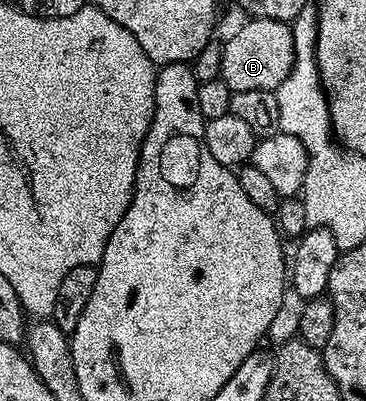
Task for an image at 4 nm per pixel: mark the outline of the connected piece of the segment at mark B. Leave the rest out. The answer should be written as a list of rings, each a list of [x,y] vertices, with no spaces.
[[[249,18],[246,21],[229,41],[224,41],[221,49],[223,66],[220,79],[234,93],[239,90],[272,92],[281,85],[283,78],[287,78],[287,74],[291,74],[291,66],[295,62],[293,29],[283,20]]]

